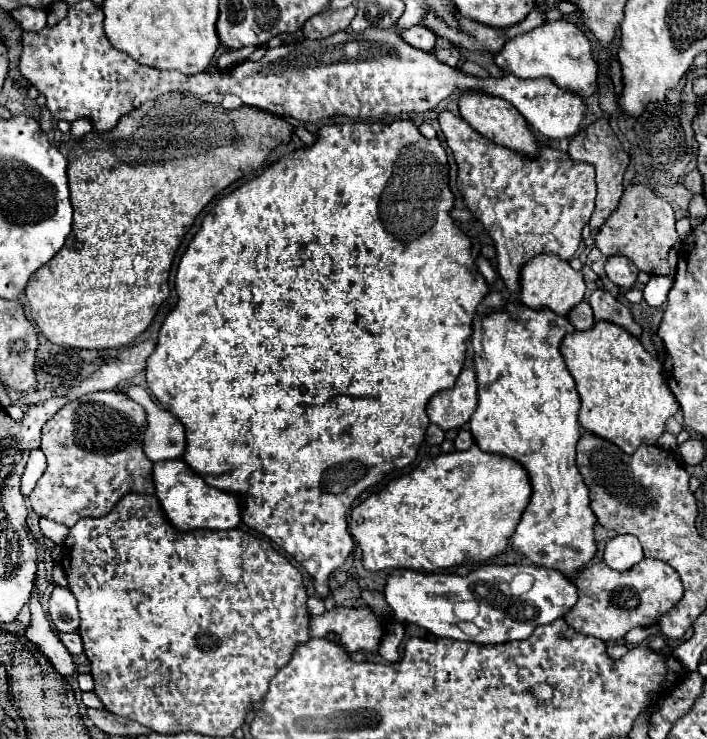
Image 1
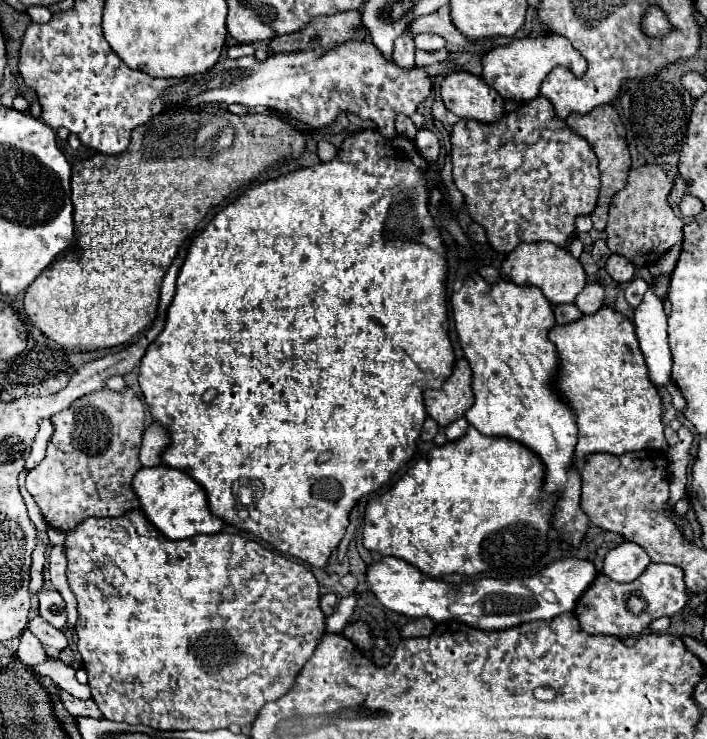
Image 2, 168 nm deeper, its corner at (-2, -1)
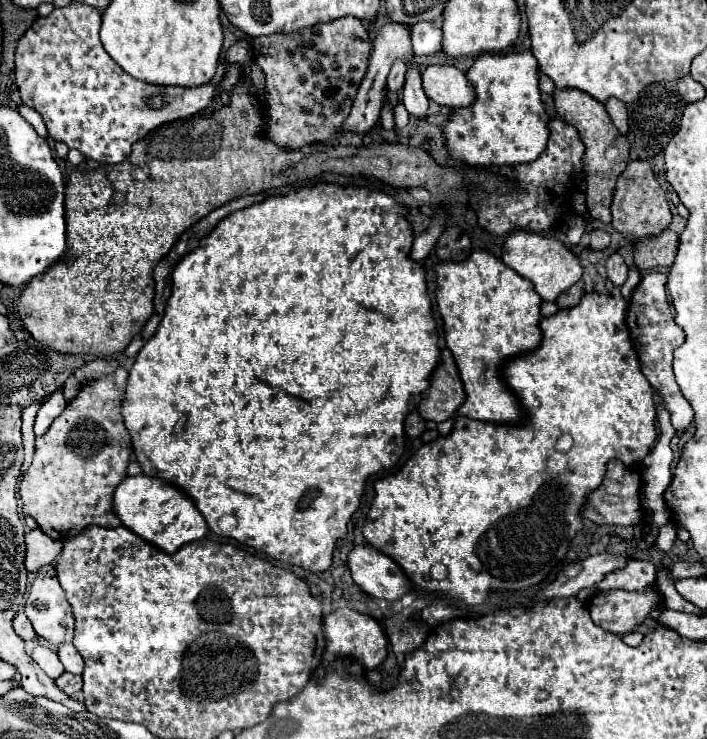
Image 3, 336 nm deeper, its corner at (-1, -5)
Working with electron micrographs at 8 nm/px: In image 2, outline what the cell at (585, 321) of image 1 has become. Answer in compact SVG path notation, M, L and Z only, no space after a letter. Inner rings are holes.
M559 304L559 306L553 306L553 314L557 324L569 324L573 320L579 320L583 312L575 304Z

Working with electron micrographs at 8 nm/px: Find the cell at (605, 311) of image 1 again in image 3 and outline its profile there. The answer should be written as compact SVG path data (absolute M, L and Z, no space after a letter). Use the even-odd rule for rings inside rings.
M578 282L570 290L566 290L564 294L560 294L558 300L556 300L556 304L558 304L558 308L574 308L574 306L580 304L582 296L584 296L584 282Z

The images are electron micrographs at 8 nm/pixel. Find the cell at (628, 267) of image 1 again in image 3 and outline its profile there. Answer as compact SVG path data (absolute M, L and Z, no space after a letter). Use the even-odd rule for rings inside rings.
M612 254L606 262L606 272L608 272L608 278L614 282L614 286L622 286L628 276L628 266L620 254Z

